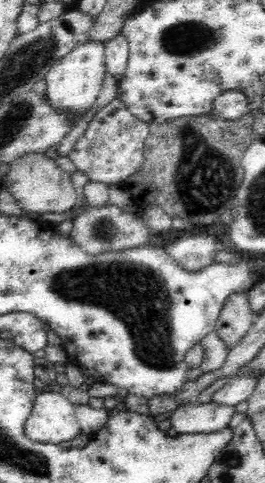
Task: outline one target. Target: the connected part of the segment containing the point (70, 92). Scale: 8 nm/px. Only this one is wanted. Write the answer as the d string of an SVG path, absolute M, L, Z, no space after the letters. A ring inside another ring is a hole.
M88 41L84 44L78 44L70 53L51 64L50 71L44 77L47 83L44 96L50 106L66 110L66 112L74 115L74 117L82 117L98 97L98 93L100 93L100 89L102 89L102 79L104 79L104 73L106 73L106 71L105 43L100 41Z

